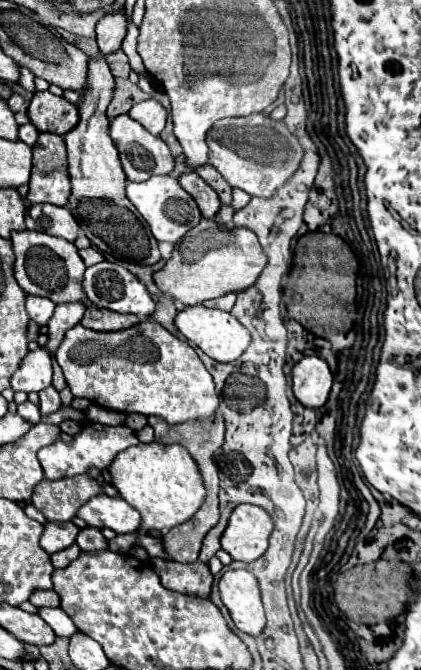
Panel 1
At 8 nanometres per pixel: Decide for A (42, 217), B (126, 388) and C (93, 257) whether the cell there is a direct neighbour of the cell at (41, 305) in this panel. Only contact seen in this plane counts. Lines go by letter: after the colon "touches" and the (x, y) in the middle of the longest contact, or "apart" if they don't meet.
A: apart
B: apart
C: apart

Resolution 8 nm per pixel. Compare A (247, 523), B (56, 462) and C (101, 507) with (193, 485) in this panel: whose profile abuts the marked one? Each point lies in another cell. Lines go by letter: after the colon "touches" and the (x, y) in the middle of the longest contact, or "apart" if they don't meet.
A: apart
B: touches (122, 451)
C: touches (133, 509)

